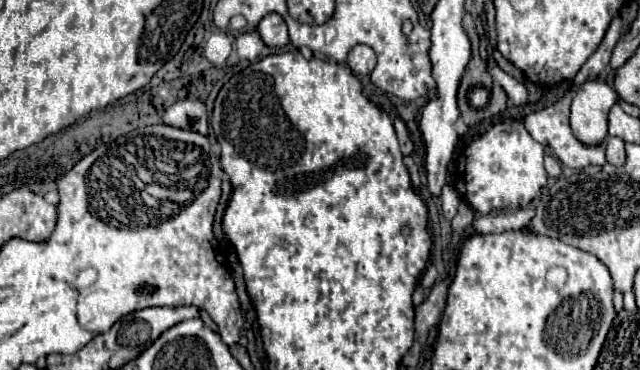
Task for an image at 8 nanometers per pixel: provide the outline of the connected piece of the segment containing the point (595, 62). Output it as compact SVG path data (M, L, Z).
M614 17L602 43L598 45L598 49L592 53L592 57L584 63L584 67L578 71L578 75L574 77L574 85L582 85L588 77L598 77L602 75L602 71L606 69L606 65L610 63L610 57L612 57L612 49L616 45L616 41L620 39L620 29L622 29L622 21L620 17Z

